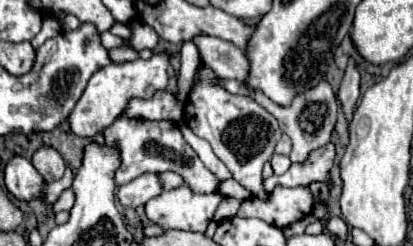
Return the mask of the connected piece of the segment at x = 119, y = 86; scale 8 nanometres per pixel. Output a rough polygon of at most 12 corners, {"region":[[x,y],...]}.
{"region":[[169,55],[107,65],[67,119],[93,139],[167,87]]}

